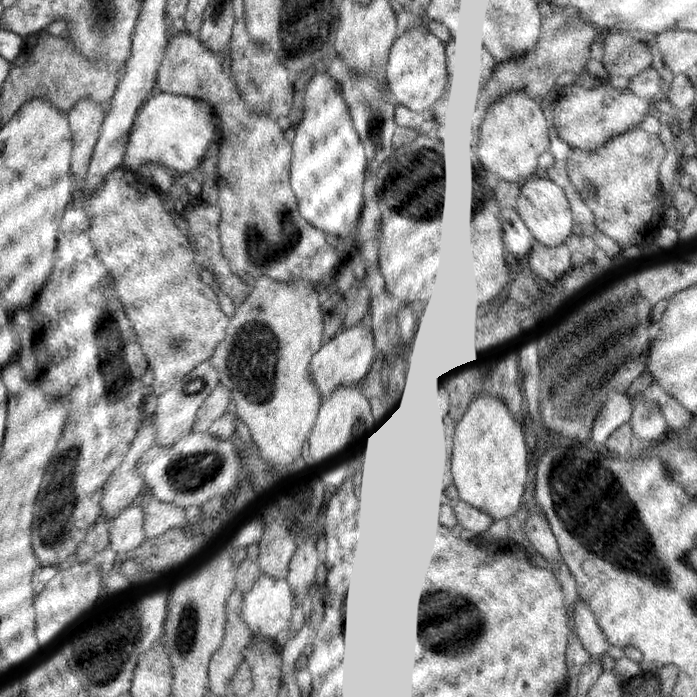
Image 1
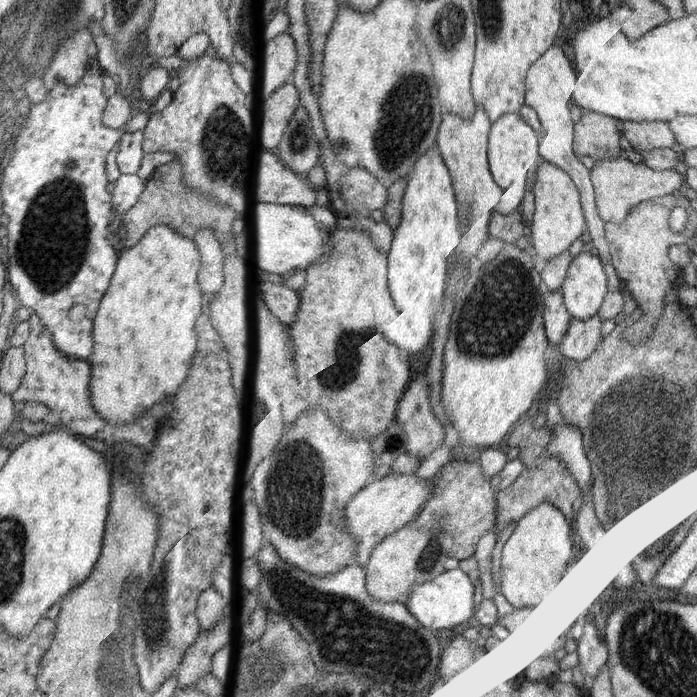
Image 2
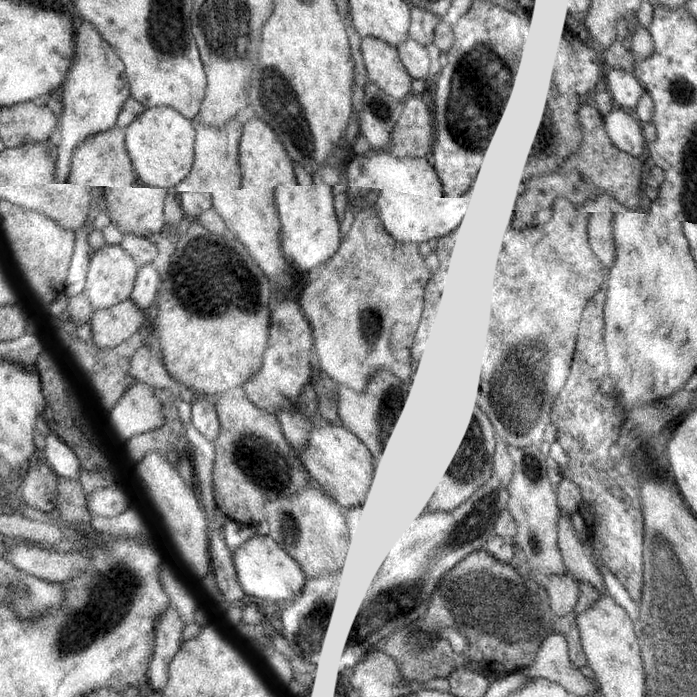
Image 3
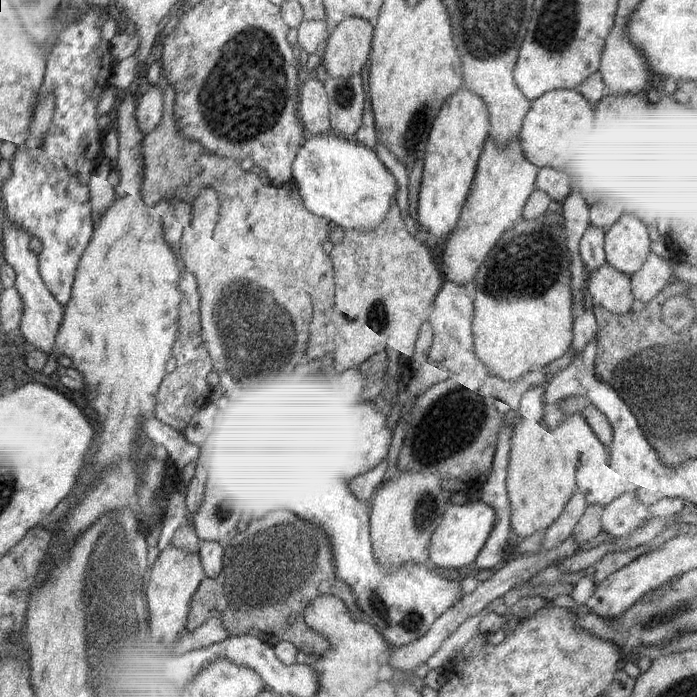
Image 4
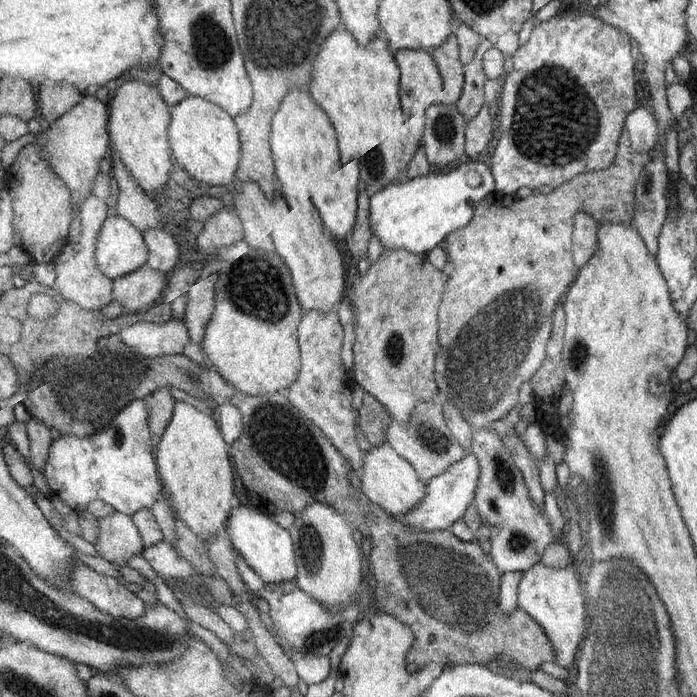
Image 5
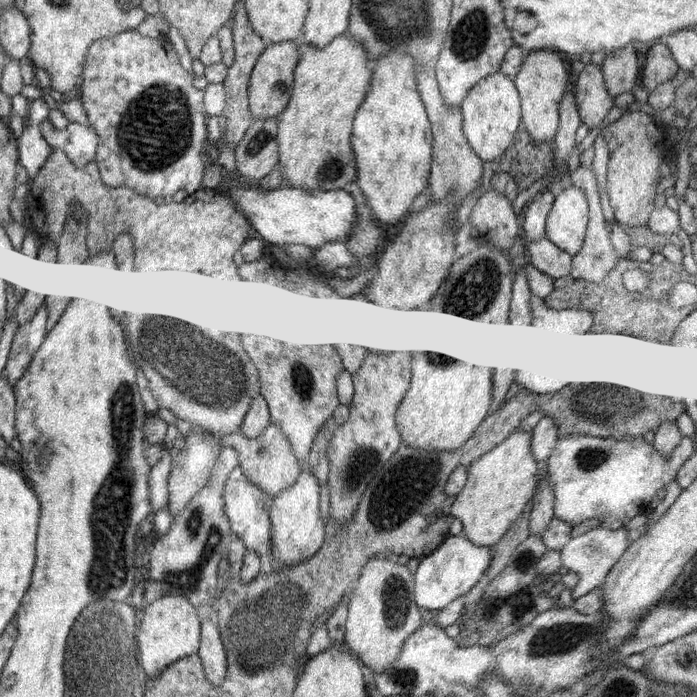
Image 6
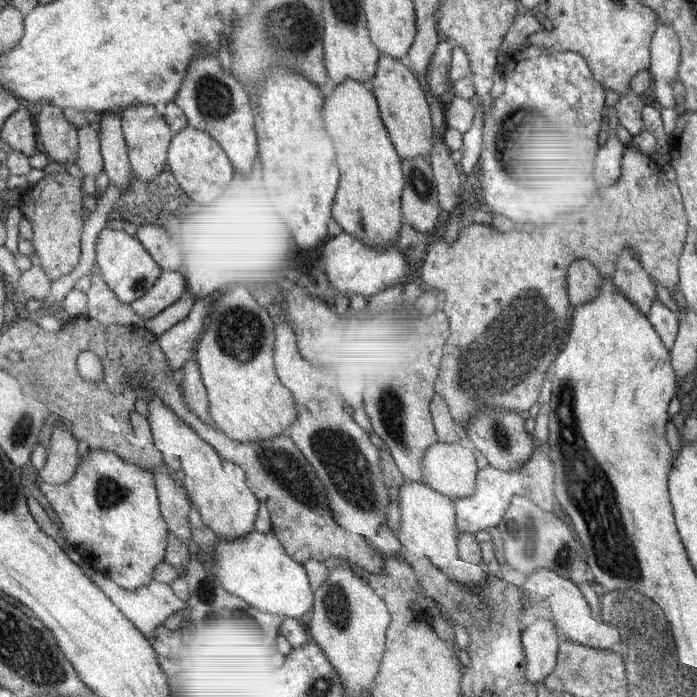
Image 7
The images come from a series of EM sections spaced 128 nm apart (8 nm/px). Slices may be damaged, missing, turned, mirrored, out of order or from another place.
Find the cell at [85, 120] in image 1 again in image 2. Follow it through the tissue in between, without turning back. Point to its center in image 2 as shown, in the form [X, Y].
[205, 241]

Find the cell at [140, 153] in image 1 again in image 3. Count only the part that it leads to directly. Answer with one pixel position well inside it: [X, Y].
[420, 202]

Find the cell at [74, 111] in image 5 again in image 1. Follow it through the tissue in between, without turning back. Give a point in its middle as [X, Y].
[583, 115]

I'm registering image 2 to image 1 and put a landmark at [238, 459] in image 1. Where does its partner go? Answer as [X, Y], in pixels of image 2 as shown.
[279, 599]

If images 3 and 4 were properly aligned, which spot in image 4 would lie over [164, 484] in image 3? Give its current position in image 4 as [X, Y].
[543, 440]

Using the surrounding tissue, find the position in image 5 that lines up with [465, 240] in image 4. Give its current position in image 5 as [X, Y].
[313, 257]

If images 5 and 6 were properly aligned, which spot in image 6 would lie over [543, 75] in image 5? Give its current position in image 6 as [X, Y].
[170, 84]

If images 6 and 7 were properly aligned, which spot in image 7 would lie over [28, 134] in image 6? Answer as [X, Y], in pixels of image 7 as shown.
[662, 138]

